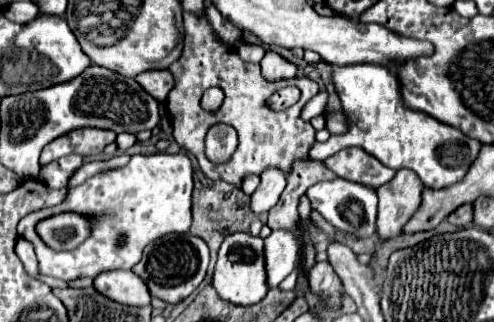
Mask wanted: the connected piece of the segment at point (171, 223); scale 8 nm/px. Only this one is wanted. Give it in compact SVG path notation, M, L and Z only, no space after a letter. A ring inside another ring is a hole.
M133 155L125 167L103 171L83 185L69 189L67 199L61 205L35 211L19 221L19 237L33 243L39 271L63 281L79 277L95 279L103 271L111 269L133 269L143 257L145 245L167 233L187 233L191 227L191 191L193 191L193 169L187 155ZM57 213L79 213L95 219L91 235L77 249L55 251L47 247L35 231L41 219Z

